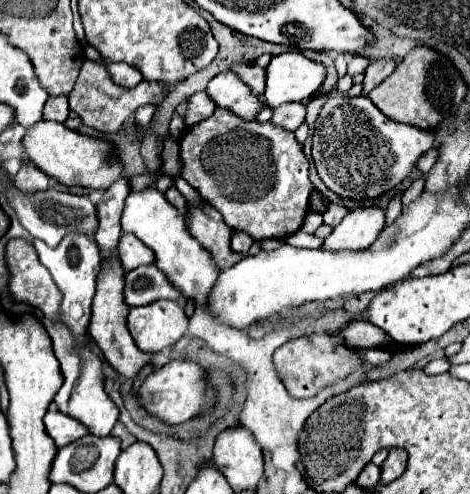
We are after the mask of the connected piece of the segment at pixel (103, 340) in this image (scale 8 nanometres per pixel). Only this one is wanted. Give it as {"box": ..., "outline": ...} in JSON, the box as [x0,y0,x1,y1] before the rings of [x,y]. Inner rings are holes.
{"box":[89,252,151,378],"outline":[[[115,252],[113,260],[109,260],[109,264],[103,264],[101,272],[97,274],[97,292],[93,298],[93,316],[91,316],[91,324],[89,324],[89,334],[93,336],[95,344],[101,348],[107,362],[115,368],[115,372],[123,378],[131,378],[147,364],[147,360],[151,356],[141,352],[135,346],[135,342],[127,330],[129,306],[125,306],[125,298],[123,298],[123,288],[125,288],[123,280],[125,280],[125,270],[121,268],[121,260],[117,260],[117,252]]]}

